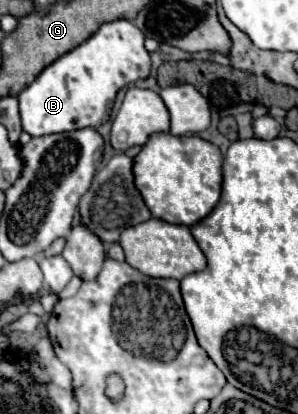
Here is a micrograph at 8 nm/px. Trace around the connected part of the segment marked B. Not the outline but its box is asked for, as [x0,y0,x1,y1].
[18,19,152,137]

